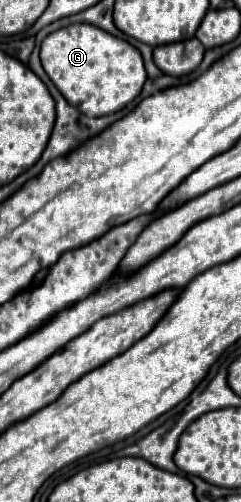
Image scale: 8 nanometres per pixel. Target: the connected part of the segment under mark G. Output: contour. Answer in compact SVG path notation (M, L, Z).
M87 23L69 25L47 35L41 43L41 63L67 103L95 117L123 109L141 93L147 79L143 57L133 45Z

